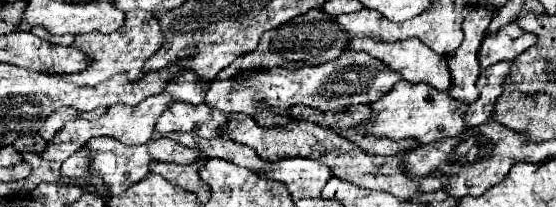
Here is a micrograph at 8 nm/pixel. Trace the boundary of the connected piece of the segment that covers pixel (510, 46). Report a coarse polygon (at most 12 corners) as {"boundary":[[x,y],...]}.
{"boundary":[[509,23],[487,35],[481,67],[513,61],[537,43],[537,35]]}

